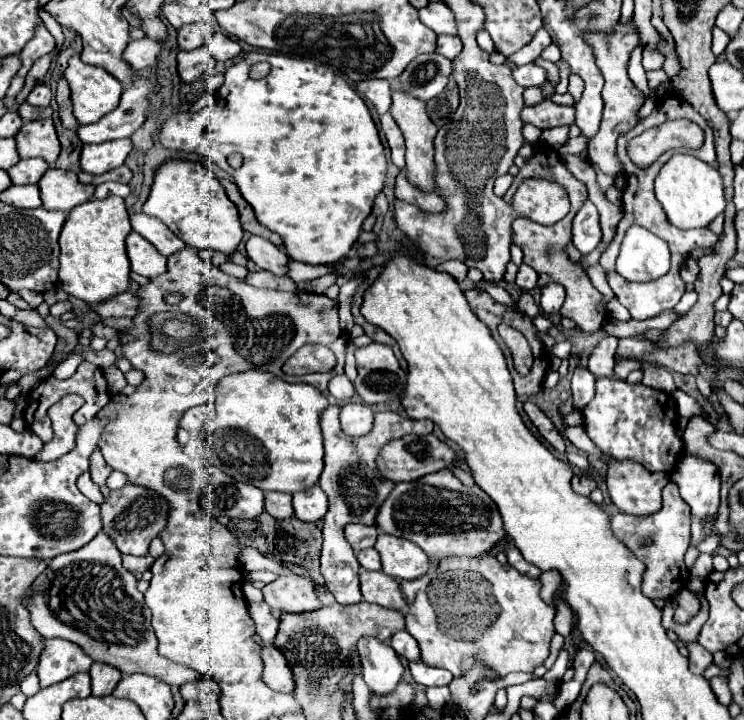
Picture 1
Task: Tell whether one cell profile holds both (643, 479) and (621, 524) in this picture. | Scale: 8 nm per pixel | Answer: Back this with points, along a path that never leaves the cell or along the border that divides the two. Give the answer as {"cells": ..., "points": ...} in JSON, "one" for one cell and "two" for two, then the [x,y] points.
{"cells":"two","points":[[620,512],[633,516],[648,516],[657,513],[658,511],[660,511],[663,505],[664,487],[666,487],[666,485],[670,481]]}

